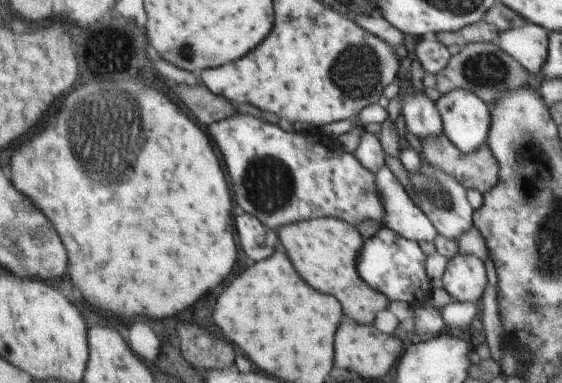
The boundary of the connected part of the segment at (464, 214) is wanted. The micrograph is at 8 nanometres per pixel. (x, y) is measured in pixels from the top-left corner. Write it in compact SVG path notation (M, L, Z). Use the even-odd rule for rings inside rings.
M420 162L420 168L412 173L416 174L416 176L412 176L412 182L416 184L416 186L412 184L412 188L414 188L412 192L417 196L417 203L414 202L414 204L430 220L430 224L434 226L438 234L454 240L472 228L474 209L468 202L465 186L462 186L454 176L432 166L430 162L427 164Z

